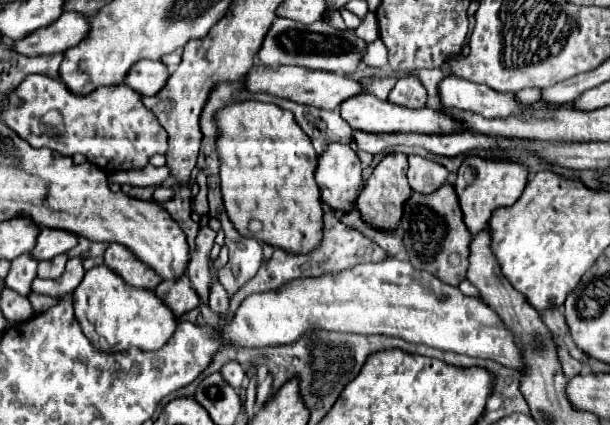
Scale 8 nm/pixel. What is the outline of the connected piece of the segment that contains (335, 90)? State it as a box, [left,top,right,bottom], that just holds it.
[246,66,366,110]

